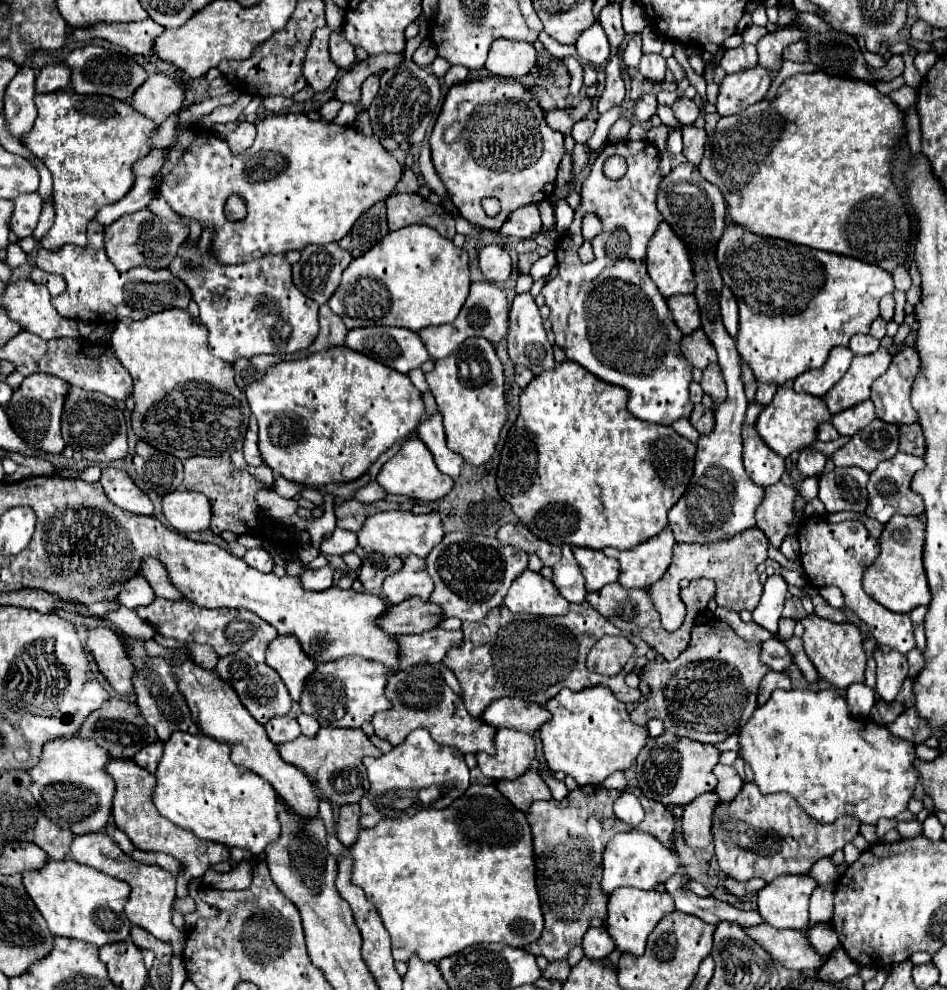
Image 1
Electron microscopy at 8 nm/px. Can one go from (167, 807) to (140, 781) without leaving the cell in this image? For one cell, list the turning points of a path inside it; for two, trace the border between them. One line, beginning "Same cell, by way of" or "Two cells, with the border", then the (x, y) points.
Two cells, with the border (132, 760), (138, 767), (142, 767), (148, 773), (156, 776), (157, 783), (153, 792), (153, 802), (158, 813), (172, 821), (174, 825), (185, 829)

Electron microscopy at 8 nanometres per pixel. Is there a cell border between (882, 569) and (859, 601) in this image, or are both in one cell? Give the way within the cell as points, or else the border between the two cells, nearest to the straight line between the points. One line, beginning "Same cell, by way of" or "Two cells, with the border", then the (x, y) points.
Two cells, with the border (879, 542), (880, 554), (874, 561), (874, 564), (866, 569), (862, 585), (864, 591), (872, 599), (875, 599), (880, 605), (888, 609)

